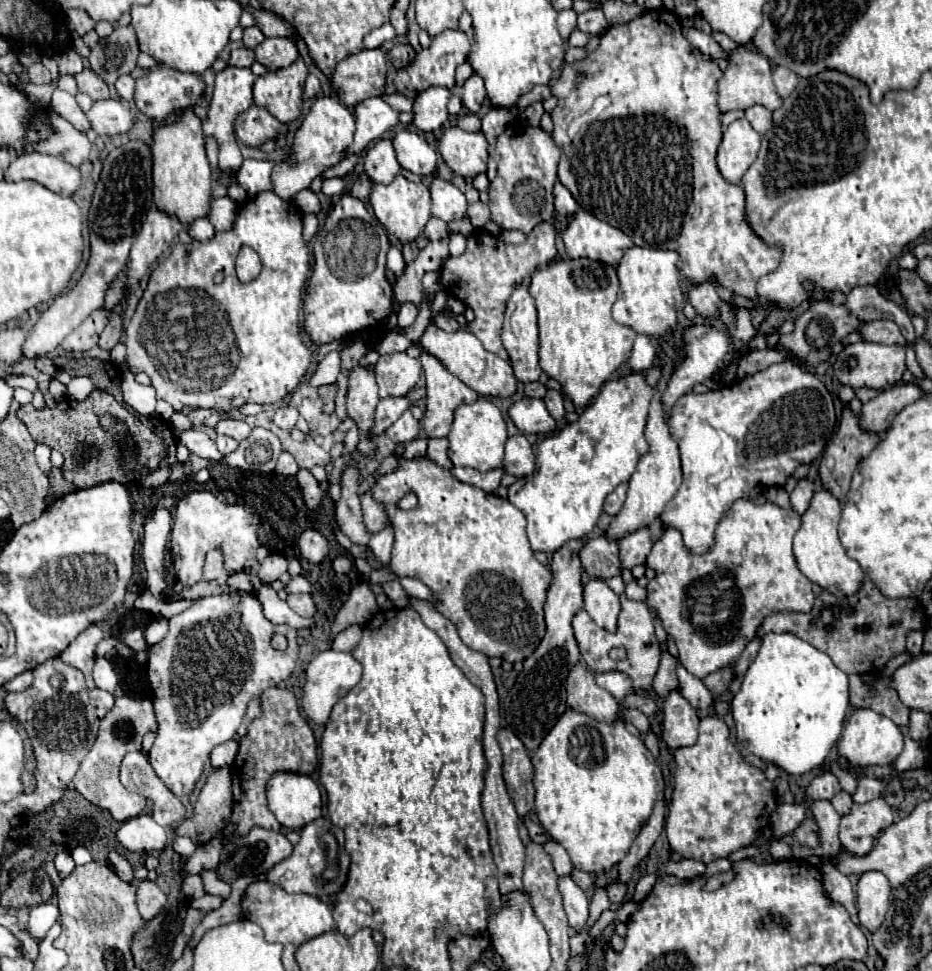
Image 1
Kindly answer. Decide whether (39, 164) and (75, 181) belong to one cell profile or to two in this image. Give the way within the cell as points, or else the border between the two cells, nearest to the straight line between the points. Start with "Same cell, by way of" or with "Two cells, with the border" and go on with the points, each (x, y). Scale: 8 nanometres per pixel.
Same cell, by way of (57, 174)

